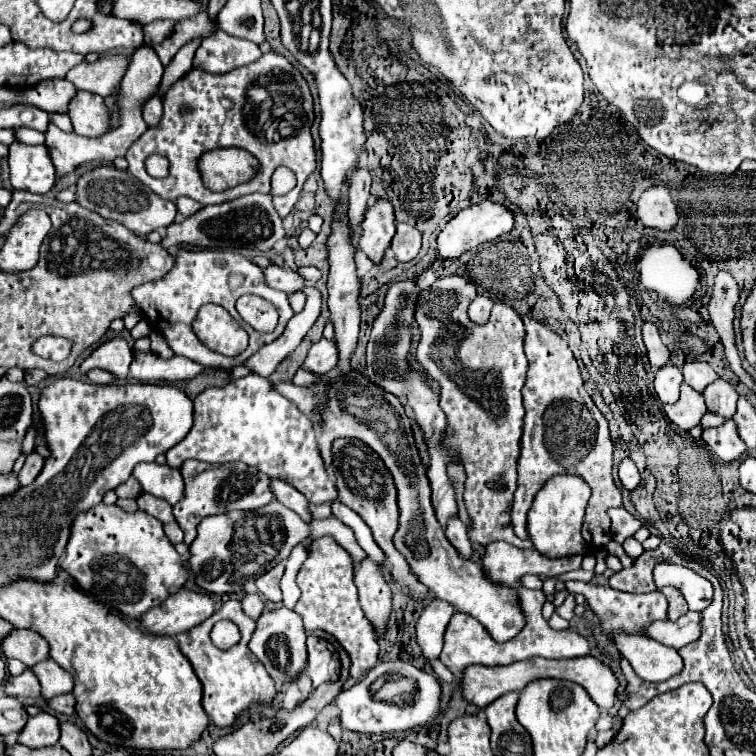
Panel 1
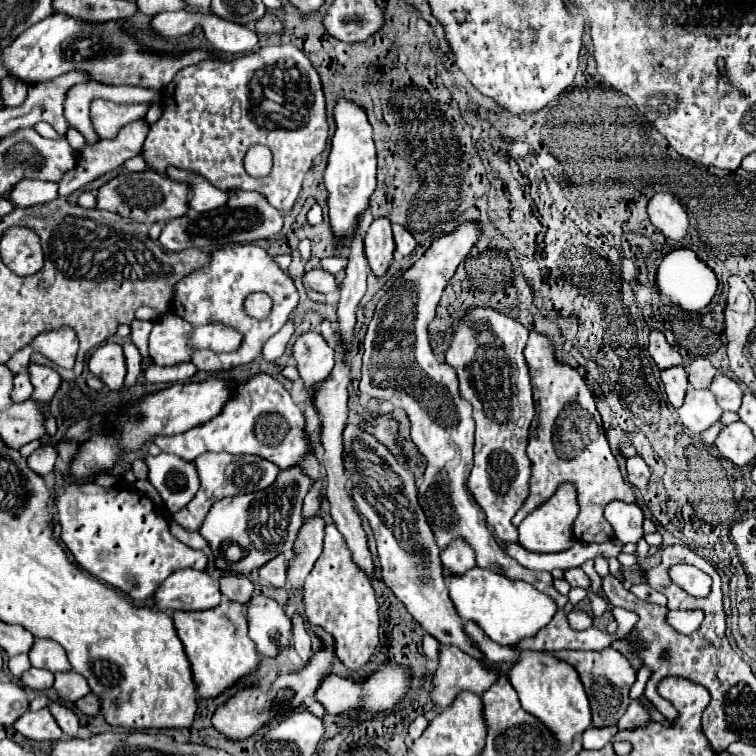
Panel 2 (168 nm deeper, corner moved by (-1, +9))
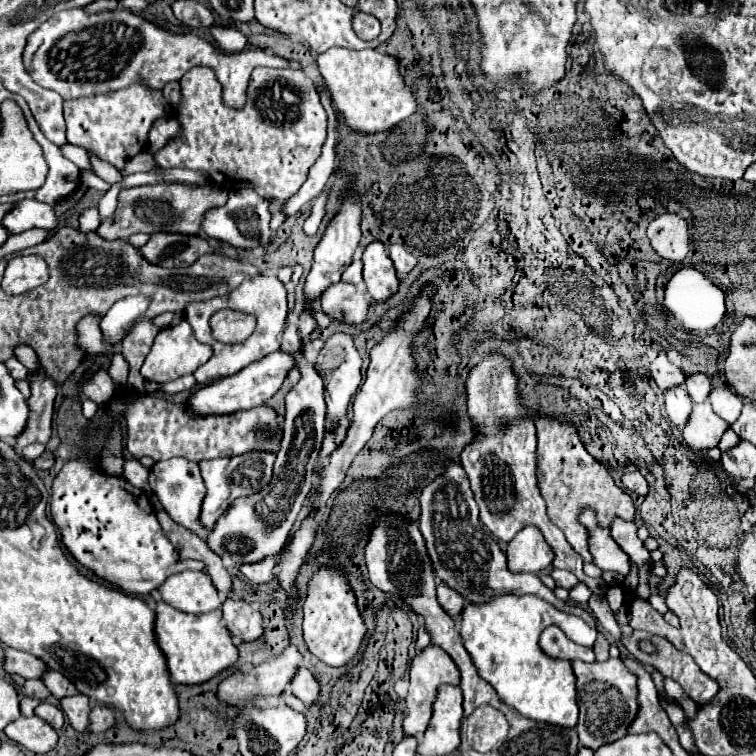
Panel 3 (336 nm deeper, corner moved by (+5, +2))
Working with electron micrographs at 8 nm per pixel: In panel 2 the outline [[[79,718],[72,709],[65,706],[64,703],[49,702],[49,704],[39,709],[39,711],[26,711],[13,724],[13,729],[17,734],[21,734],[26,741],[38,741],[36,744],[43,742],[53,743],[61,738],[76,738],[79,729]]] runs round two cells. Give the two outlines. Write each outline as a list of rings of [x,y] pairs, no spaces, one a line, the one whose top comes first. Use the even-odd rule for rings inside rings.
[[[49,702],[47,705],[50,714],[56,719],[65,738],[76,738],[79,729],[79,718],[72,709],[64,703]]]
[[[48,706],[39,711],[26,711],[13,724],[17,734],[21,734],[26,741],[38,741],[53,743],[63,738],[63,731],[60,729],[56,719],[50,714]]]

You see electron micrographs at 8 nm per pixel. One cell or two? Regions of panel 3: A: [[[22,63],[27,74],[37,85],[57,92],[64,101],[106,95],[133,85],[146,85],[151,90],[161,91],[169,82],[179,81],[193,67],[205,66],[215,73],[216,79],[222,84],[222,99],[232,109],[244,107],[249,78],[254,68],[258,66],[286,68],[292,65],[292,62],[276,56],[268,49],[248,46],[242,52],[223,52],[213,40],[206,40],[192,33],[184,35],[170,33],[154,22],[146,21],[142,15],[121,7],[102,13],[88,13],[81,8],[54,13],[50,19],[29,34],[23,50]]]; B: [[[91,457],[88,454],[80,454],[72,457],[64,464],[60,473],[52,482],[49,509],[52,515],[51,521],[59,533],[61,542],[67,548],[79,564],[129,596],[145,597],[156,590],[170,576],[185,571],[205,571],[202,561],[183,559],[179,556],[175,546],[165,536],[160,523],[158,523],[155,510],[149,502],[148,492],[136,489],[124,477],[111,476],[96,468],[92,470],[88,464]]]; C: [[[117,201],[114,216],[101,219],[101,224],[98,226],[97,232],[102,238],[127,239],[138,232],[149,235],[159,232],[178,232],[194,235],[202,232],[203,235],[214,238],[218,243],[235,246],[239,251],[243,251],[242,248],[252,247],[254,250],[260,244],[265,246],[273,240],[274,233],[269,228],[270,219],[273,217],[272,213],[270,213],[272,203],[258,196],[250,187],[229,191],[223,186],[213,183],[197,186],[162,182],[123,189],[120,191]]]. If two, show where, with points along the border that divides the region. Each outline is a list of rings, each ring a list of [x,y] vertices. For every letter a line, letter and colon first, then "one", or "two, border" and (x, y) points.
A: one
B: one
C: two, border (230, 191), (227, 200), (222, 205), (211, 207), (202, 216), (200, 223), (202, 231)

